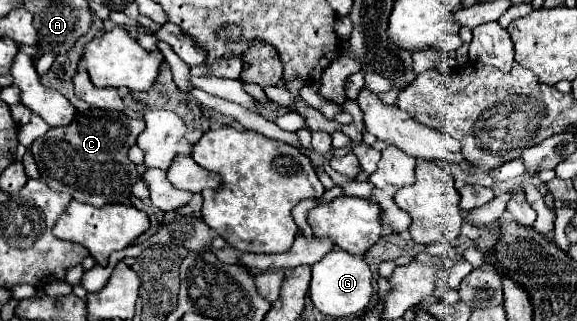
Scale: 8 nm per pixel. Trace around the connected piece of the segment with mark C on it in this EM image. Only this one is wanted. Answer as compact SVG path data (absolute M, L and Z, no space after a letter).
M89 109L77 113L65 127L49 129L41 139L35 139L31 153L37 161L41 179L55 191L69 193L79 203L91 203L95 207L131 201L131 185L137 181L137 167L127 161L129 147L145 129L143 117L127 111Z

